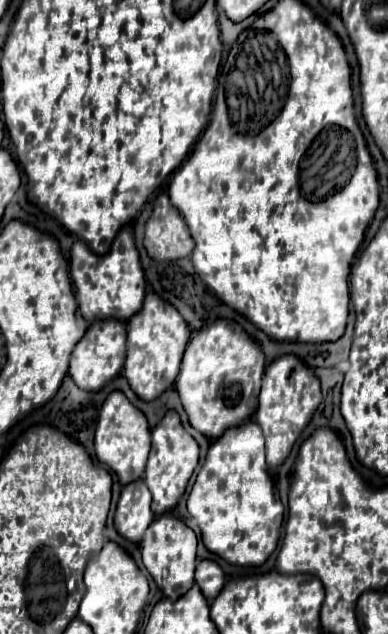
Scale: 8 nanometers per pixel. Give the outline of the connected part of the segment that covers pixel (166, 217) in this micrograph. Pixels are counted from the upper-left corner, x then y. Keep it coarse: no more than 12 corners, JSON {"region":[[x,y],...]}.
{"region":[[165,192],[157,194],[145,224],[153,260],[177,260],[193,252],[185,220]]}

